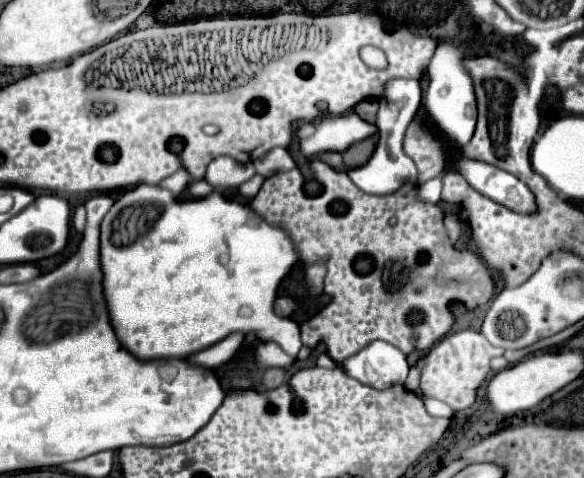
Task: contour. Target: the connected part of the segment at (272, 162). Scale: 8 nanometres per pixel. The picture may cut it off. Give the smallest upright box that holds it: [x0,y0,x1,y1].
[253,148,295,178]

